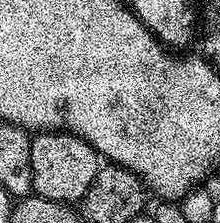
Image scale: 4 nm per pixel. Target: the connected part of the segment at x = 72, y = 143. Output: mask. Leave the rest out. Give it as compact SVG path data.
M43 130L35 133L30 139L30 151L33 193L53 202L81 203L88 188L92 188L92 180L96 180L100 155L84 139L69 130Z

